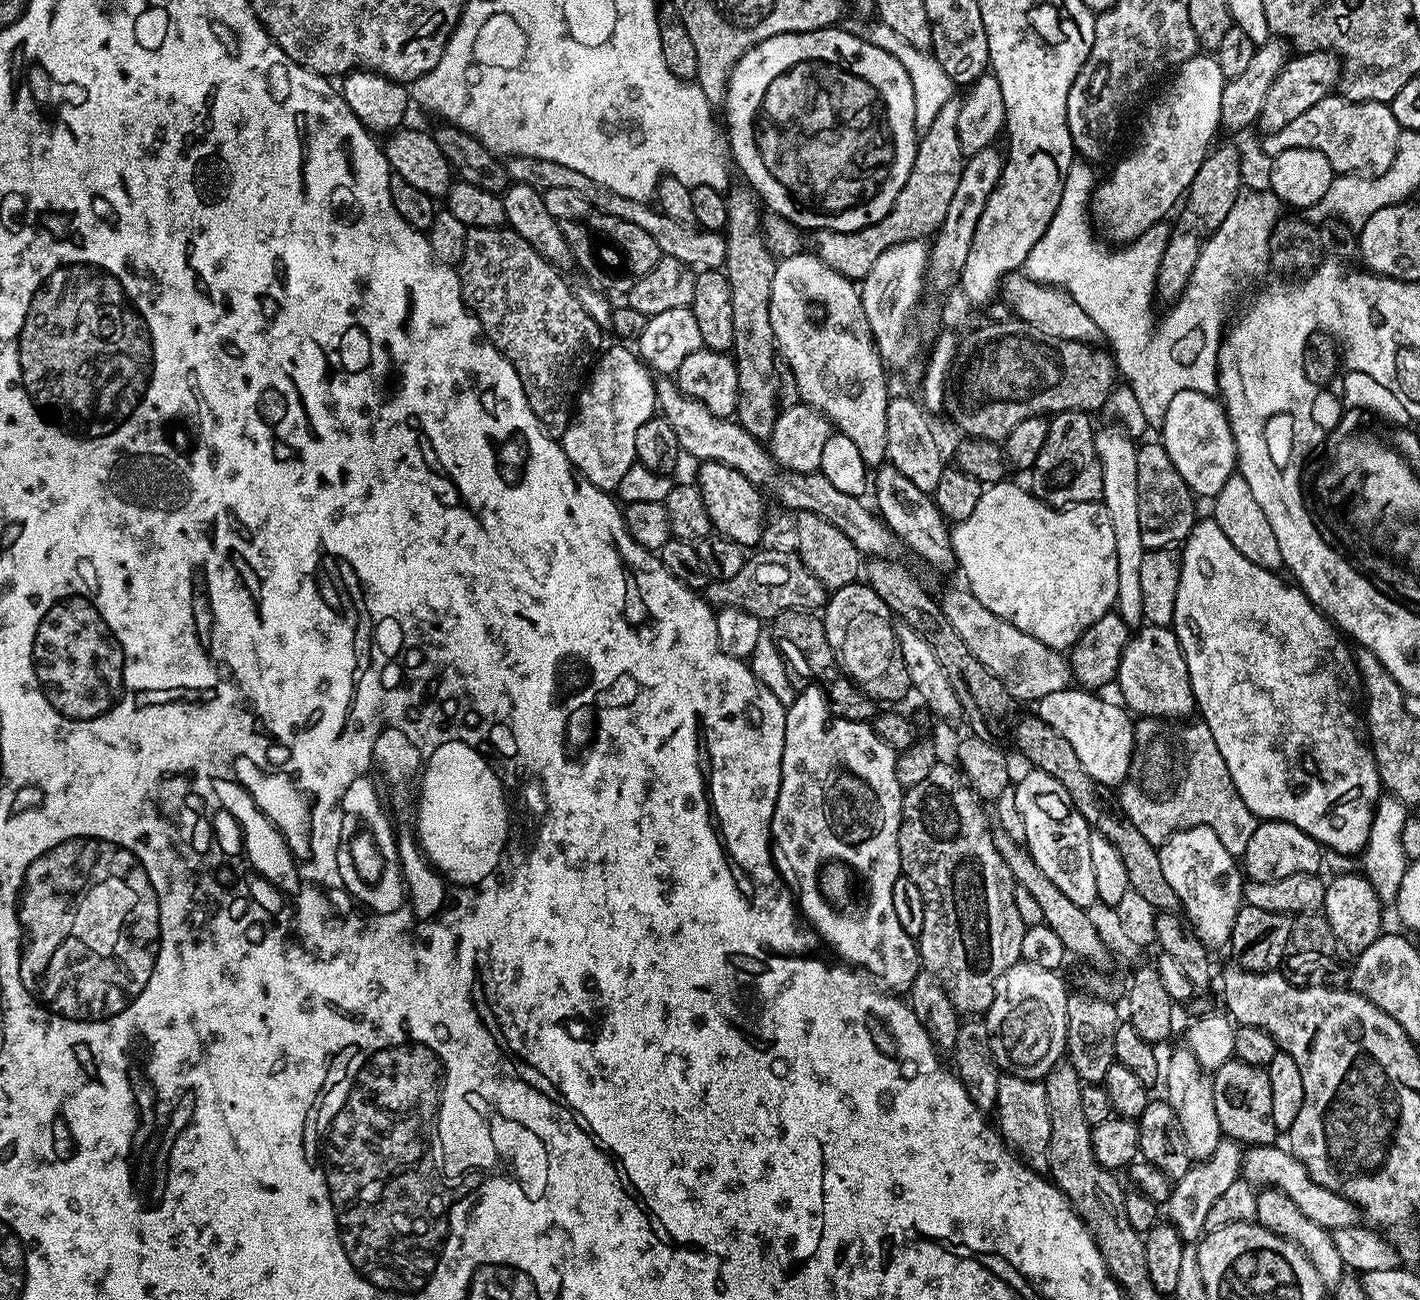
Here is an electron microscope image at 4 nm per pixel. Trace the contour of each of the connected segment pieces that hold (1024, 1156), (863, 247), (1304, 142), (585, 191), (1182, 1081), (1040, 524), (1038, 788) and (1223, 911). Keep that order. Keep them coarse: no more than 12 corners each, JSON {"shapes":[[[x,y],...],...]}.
{"shapes":[[[1001,1075],[1004,1143],[1047,1169],[1050,1106],[1039,1080]],[[946,102],[916,146],[886,218],[817,228],[811,251],[860,282],[886,250],[946,218],[966,159],[960,103]],[[1333,94],[1263,137],[1265,157],[1318,150],[1333,173],[1390,170],[1389,105]],[[546,158],[503,161],[513,184],[574,190],[636,223],[661,255],[701,271],[725,262],[725,235],[676,222]],[[1186,1046],[1162,1068],[1193,1161],[1212,1156],[1222,1133],[1212,1076]],[[985,487],[951,529],[968,591],[1070,650],[1118,594],[1100,502]],[[1050,774],[1014,784],[1026,845],[1082,909],[1097,903],[1092,832]],[[1206,826],[1159,845],[1196,937],[1229,943],[1245,903],[1237,857]]]}

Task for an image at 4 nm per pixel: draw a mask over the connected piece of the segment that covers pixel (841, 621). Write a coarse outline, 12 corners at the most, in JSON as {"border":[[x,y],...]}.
{"border":[[867,582],[835,589],[826,638],[857,685],[900,653],[897,625]]}

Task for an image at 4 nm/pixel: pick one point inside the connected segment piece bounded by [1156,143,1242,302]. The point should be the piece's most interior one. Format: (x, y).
(1209, 198)

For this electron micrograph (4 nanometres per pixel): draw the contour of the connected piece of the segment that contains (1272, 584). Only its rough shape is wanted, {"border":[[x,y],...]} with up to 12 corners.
{"border":[[1211,518],[1171,627],[1242,802],[1351,857],[1353,649]]}

